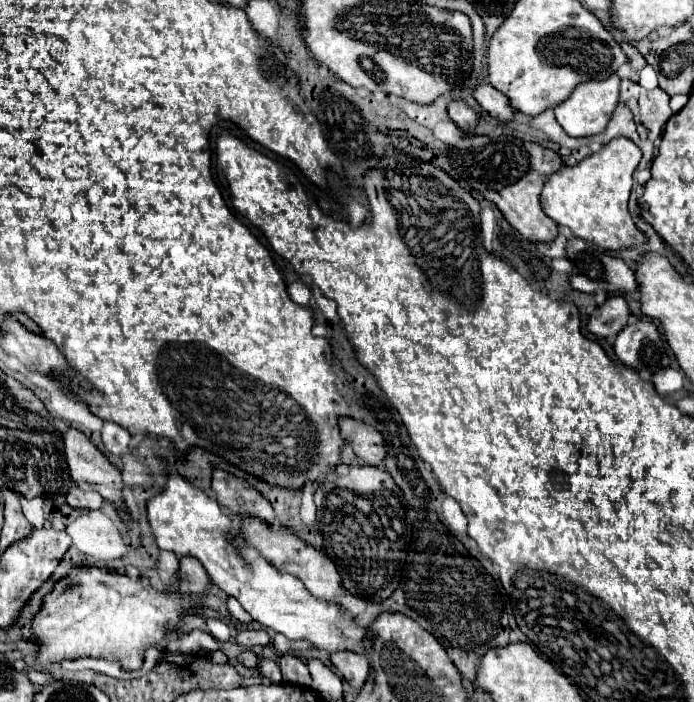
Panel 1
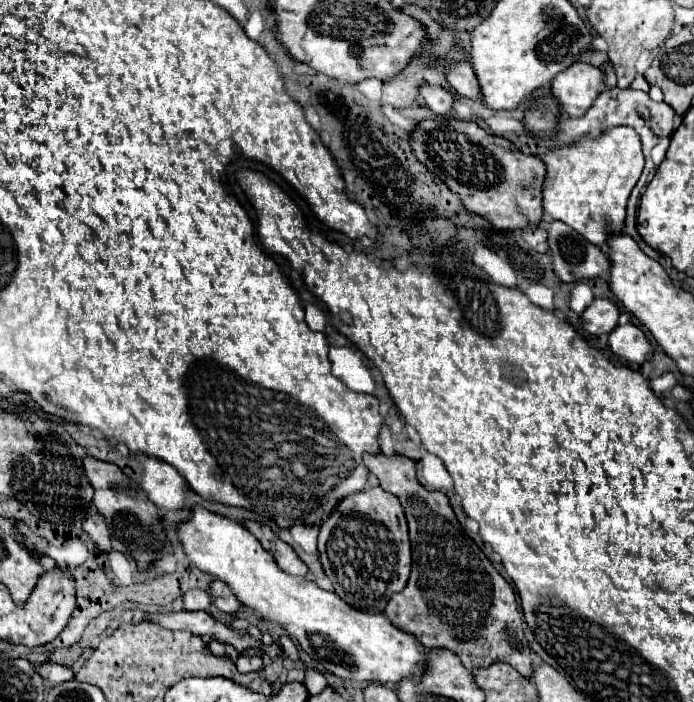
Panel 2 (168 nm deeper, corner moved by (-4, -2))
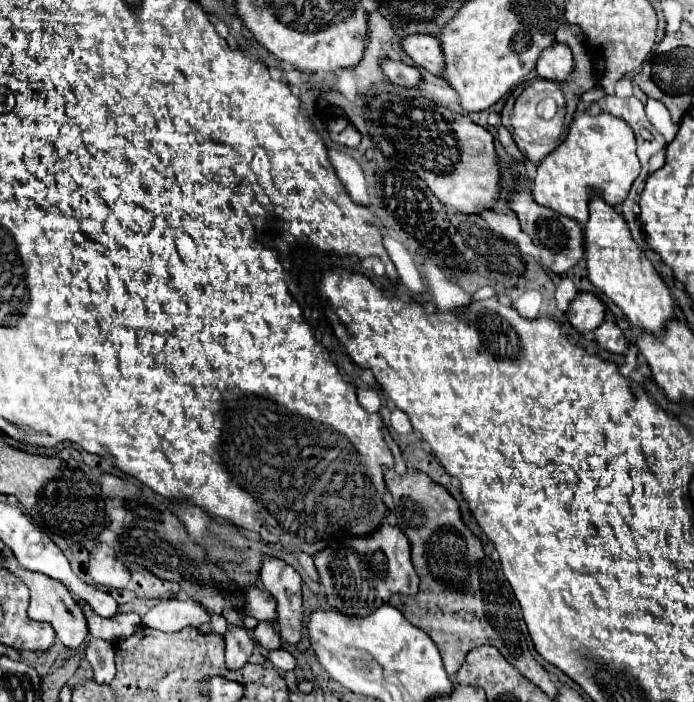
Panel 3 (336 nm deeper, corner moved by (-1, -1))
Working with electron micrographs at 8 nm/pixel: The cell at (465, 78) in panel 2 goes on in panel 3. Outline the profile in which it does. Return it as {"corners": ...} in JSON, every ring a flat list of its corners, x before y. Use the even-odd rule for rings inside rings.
{"corners":[[407,36,403,38,403,50,409,54,409,58,425,68,427,72,435,76,443,76,443,48,441,42,433,36]]}

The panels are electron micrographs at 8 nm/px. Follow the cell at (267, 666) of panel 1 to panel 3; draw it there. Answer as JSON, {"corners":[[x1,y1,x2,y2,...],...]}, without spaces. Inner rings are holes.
{"corners":[[239,626,229,628,225,634,225,662,229,664,229,668,245,666,245,662,249,662,251,658,253,646,255,642,251,640,245,628]]}

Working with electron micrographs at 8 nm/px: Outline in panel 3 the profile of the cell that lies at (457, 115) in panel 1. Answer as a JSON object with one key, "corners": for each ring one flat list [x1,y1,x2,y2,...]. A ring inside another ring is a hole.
{"corners":[[383,60,381,68,385,72,385,76,403,88,419,88,419,84,423,82,421,72,415,66,403,64,403,62,395,62,395,60]]}

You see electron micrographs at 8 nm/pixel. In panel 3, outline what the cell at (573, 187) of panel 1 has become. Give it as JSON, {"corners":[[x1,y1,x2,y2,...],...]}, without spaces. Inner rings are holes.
{"corners":[[579,108,569,126,567,138,537,166,533,198,537,204,585,224,589,200,595,196,617,208,627,198,639,170,641,164,637,158,637,140,631,126,611,114,601,112,591,116]]}

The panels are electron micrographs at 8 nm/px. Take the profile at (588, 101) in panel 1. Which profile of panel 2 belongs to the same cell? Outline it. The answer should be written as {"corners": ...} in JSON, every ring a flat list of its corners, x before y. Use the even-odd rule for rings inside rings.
{"corners":[[584,61,572,63,562,71,562,75,556,75,552,79,552,95,560,101,560,107,568,117,584,115,602,89,602,71]]}

